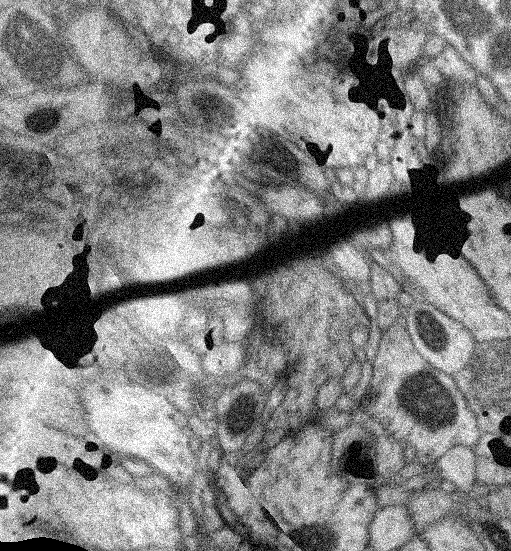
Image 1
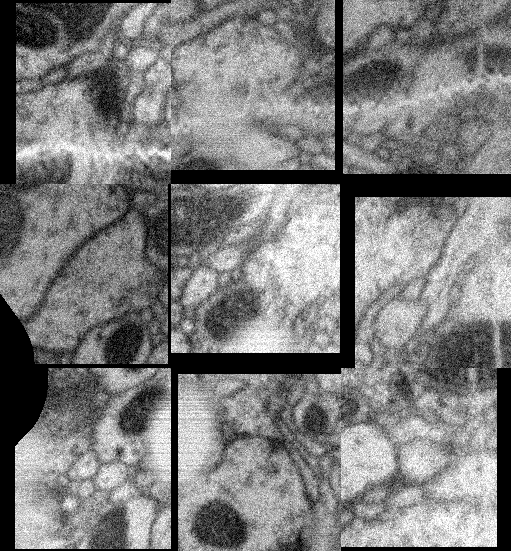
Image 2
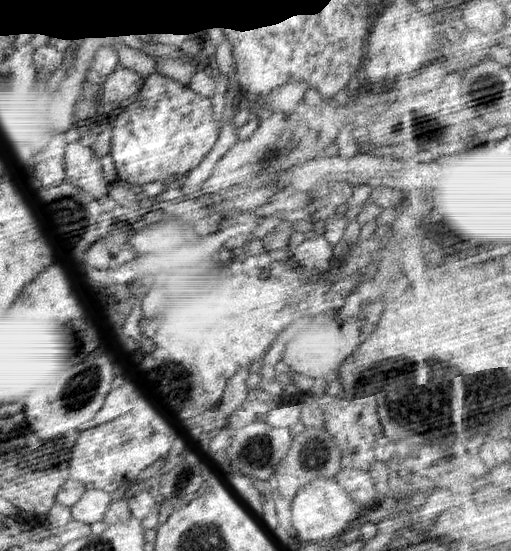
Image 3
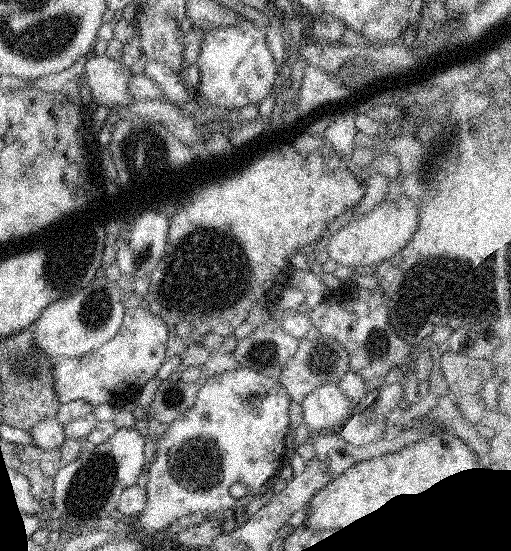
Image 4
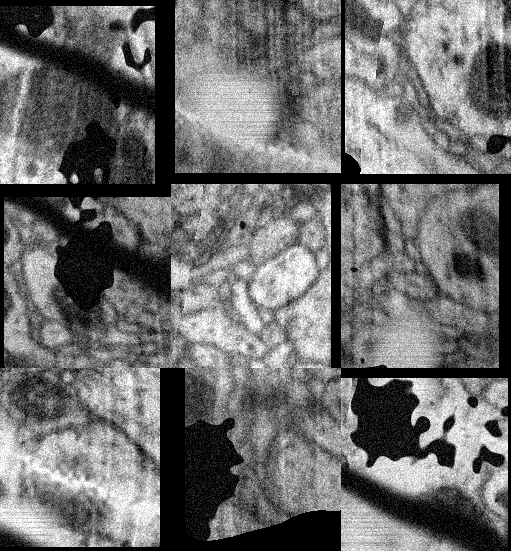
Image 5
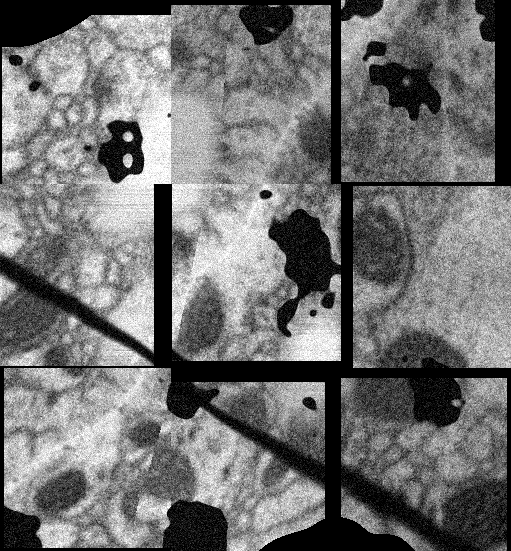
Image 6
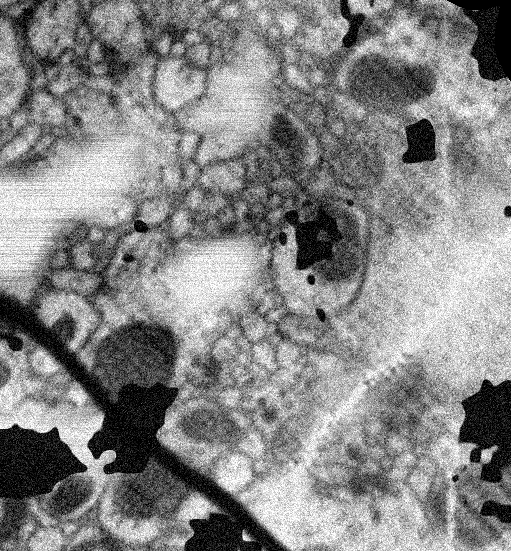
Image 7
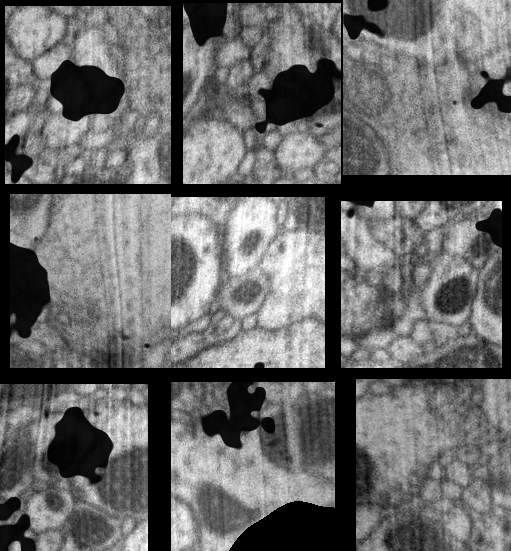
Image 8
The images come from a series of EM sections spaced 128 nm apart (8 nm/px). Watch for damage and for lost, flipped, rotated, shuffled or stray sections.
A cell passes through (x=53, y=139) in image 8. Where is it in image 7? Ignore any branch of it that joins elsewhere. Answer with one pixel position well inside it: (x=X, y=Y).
(x=230, y=177)

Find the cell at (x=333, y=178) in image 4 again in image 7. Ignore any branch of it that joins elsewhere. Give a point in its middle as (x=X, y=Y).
(x=161, y=314)

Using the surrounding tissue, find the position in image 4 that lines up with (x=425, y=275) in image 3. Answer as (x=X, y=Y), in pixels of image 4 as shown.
(x=478, y=172)

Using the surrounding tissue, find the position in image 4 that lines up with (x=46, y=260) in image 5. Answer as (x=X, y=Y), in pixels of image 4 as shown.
(x=123, y=425)

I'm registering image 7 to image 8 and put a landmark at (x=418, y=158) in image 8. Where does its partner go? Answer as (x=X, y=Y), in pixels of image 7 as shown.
(x=391, y=235)

